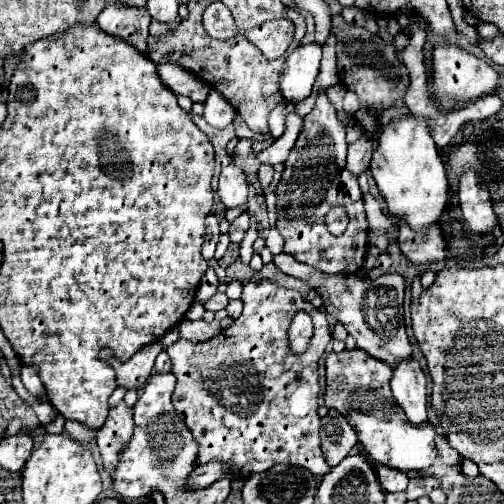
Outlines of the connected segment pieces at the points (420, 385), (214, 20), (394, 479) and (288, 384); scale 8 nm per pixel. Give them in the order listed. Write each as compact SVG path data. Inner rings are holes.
M415 358L401 362L393 370L391 390L395 402L403 408L409 422L415 426L429 422L427 416L427 380Z
M213 2L205 14L203 14L203 28L209 36L219 38L219 40L231 40L233 36L239 34L239 28L233 22L233 16L229 8L221 2Z
M377 464L377 476L379 476L379 482L381 486L387 490L387 492L403 492L407 488L407 474L395 470L395 468L389 468L389 466L383 466L383 464Z
M275 282L247 284L243 288L241 300L243 300L243 314L231 324L231 328L223 332L223 336L219 334L201 344L193 344L181 338L179 342L167 348L167 354L171 358L171 370L177 376L173 404L177 414L191 428L195 440L199 442L197 464L205 464L211 460L227 462L233 466L233 470L237 466L235 476L243 480L255 472L265 472L275 464L293 464L311 470L315 476L323 476L331 470L321 452L319 416L317 416L319 408L317 362L323 356L327 344L331 342L331 332L325 314L319 310L307 310L315 326L313 340L305 354L287 354L287 358L283 358L283 286L277 286ZM211 386L219 388L219 398L209 394Z

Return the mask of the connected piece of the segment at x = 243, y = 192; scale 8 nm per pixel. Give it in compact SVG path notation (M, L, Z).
M229 164L223 168L219 178L219 198L227 208L247 202L247 188L247 176L239 166Z

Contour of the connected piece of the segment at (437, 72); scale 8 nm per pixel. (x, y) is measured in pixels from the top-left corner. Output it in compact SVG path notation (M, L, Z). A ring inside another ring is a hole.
M439 40L433 52L433 76L431 76L431 90L435 92L435 100L441 108L451 110L463 106L467 102L479 100L487 94L493 94L499 80L499 72L493 70L489 62L477 58L475 54L459 48L451 40Z

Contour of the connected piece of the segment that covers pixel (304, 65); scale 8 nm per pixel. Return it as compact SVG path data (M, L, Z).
M319 44L299 46L293 54L287 56L279 80L279 90L283 94L283 100L301 102L311 94L313 82L319 74L319 62L321 62Z

